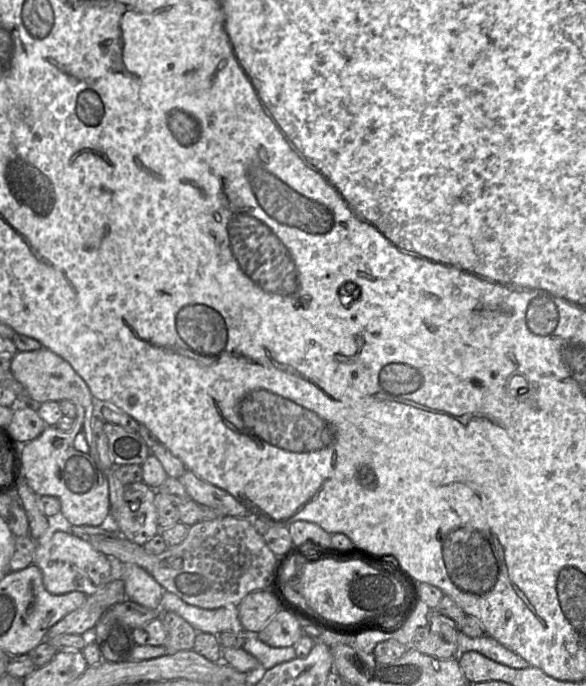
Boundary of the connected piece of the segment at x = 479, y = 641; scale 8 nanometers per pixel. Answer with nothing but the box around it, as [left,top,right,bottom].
[457,631,530,669]

